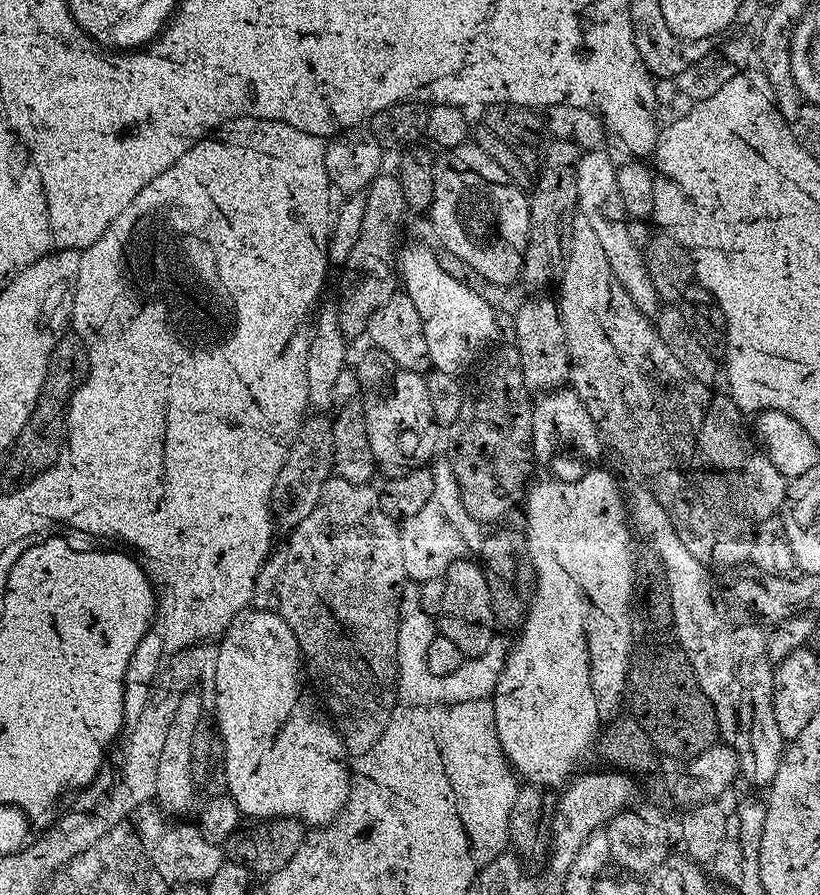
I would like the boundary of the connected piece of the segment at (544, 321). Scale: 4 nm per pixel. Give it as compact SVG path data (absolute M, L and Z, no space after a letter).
M536 294L518 310L514 320L514 346L520 351L520 365L529 393L543 394L565 387L570 380L568 347L562 326L559 303L546 294Z

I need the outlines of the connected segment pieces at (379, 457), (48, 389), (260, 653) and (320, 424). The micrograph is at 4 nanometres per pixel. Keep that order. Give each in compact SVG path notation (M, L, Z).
M368 350L361 358L355 374L362 386L366 434L370 434L370 450L374 450L377 469L384 474L397 474L425 467L437 455L436 439L442 432L430 407L424 376L398 366L390 354L375 350Z
M65 334L61 336L50 354L50 362L46 370L46 382L38 394L38 402L26 422L22 426L22 434L12 443L7 453L8 476L12 482L27 482L40 472L52 467L53 460L66 444L66 413L68 401L76 387L88 377L88 347L79 336Z
M255 606L239 612L220 638L211 680L216 687L214 724L218 736L220 732L224 739L226 792L234 798L234 802L238 802L241 813L256 820L291 818L312 830L331 824L348 800L350 760L336 725L325 715L306 687L294 630L290 630L278 614L263 612Z
M312 414L300 423L298 434L286 454L286 462L282 462L282 470L278 470L276 485L272 491L272 514L277 529L287 534L294 531L298 522L303 522L318 506L318 498L322 498L322 490L326 482L332 479L334 469L334 430L332 417L328 414Z

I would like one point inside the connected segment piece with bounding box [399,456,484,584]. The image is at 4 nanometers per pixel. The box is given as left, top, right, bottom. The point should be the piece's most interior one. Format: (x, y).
(442, 533)

